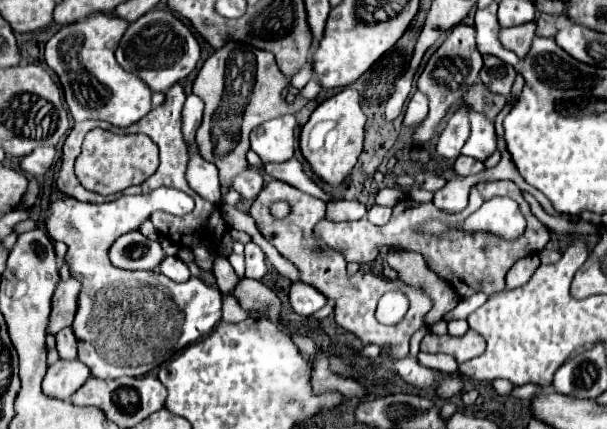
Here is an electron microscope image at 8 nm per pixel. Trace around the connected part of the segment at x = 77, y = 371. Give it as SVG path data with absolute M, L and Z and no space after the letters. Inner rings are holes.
M58 359L46 371L46 377L42 381L42 393L66 401L86 383L88 377L90 377L88 367L84 367L84 363L80 363L78 359L74 361Z

